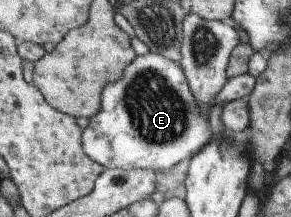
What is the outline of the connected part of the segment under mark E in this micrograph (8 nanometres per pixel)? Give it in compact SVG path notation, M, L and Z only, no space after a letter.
M151 51L137 56L118 82L106 85L101 109L84 128L84 148L91 160L106 169L142 170L151 168L169 172L185 160L191 161L214 135L208 124L208 112L220 101L248 99L258 78L250 74L232 77L217 94L209 108L201 108L183 67Z

